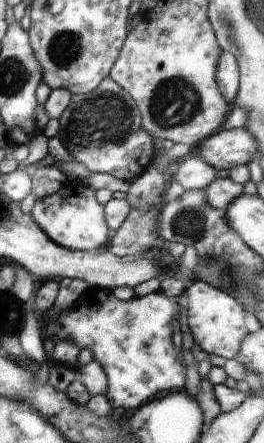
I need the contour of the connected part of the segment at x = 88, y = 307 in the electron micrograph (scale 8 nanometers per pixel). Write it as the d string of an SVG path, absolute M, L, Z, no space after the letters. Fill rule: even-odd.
M102 287L88 289L79 299L76 299L68 309L46 309L40 311L38 327L42 340L52 341L54 345L58 341L72 341L80 349L90 349L94 359L100 362L107 374L108 389L106 397L112 409L136 409L142 403L153 399L152 395L162 395L164 392L185 391L186 377L184 367L180 363L178 353L172 345L172 317L176 309L180 309L172 299L168 299L164 292L157 290L144 296L135 296L129 300L120 300L112 290Z

